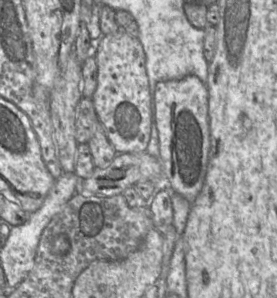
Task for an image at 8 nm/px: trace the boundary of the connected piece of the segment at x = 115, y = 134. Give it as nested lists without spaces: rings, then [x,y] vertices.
[[[123,30],[103,35],[92,50],[97,63],[97,86],[91,97],[99,123],[116,153],[146,152],[152,124],[152,100],[146,73],[145,53],[137,37],[131,37]]]

